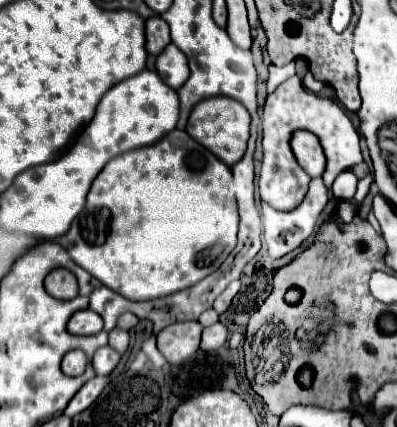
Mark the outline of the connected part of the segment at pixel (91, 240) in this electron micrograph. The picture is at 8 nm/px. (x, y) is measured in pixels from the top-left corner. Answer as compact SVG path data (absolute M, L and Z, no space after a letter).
M174 129L154 145L110 159L94 179L84 209L58 241L100 283L126 299L148 301L186 289L216 271L236 247L236 233L238 207L230 167L186 131Z

